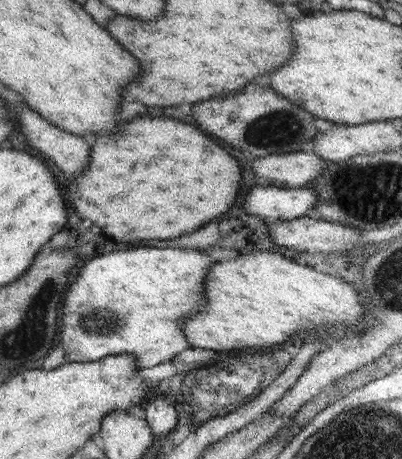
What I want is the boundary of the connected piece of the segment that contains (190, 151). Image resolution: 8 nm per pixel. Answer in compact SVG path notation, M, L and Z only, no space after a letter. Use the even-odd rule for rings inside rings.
M139 116L117 126L113 134L101 134L91 146L91 162L69 186L67 198L81 218L91 220L117 242L179 238L193 232L223 212L227 212L239 192L239 166L221 146L207 138L195 126L175 118Z

